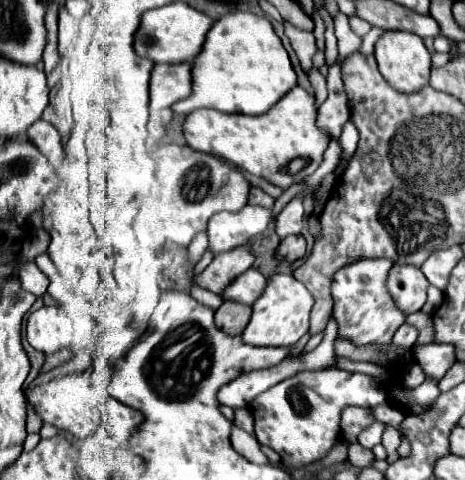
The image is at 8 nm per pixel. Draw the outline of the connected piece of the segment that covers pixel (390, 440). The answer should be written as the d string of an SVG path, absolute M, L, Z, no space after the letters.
M387 425L387 431L383 433L383 445L385 445L385 449L387 449L387 459L389 459L389 463L391 463L391 461L395 461L399 443L401 443L401 435L399 435L399 429L395 429L395 427Z

